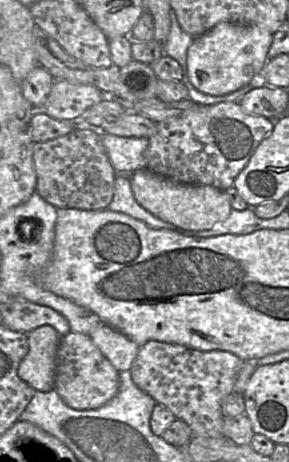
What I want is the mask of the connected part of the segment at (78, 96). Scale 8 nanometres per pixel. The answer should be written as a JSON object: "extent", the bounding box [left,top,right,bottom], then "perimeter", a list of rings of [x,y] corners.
{"extent":[38,79,106,121],"perimeter":[[[57,79],[54,80],[46,101],[38,111],[43,111],[54,119],[76,121],[80,120],[80,116],[86,109],[100,102],[105,96],[106,95],[95,86],[76,84]]]}

